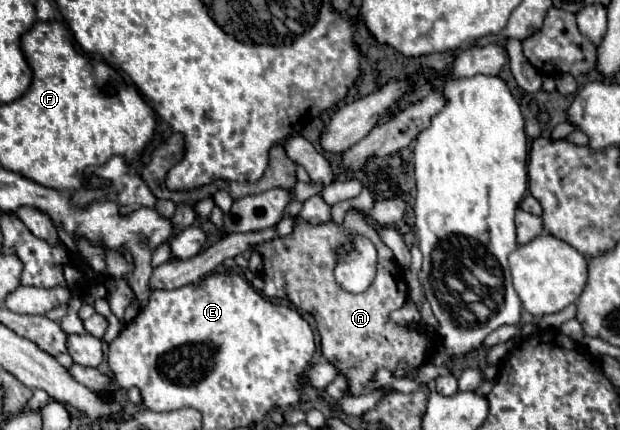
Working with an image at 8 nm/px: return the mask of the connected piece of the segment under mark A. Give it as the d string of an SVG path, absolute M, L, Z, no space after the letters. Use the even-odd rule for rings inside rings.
M293 198L283 212L295 220L291 234L285 238L273 238L253 248L263 258L263 294L269 298L287 298L295 306L315 316L323 356L349 378L349 392L353 396L363 394L367 382L373 378L379 366L393 370L399 360L407 360L411 368L421 366L421 362L427 360L429 342L409 326L387 324L389 312L401 308L408 297L406 280L403 280L403 272L399 270L391 248L379 238L377 230L367 224L365 218L361 218L357 210L349 210L345 214L343 226L335 226L333 222L309 226L299 216L301 206L303 204ZM355 234L367 236L377 246L377 276L369 290L361 294L349 294L341 290L333 278L333 266L337 258L335 248L347 240L353 240Z

